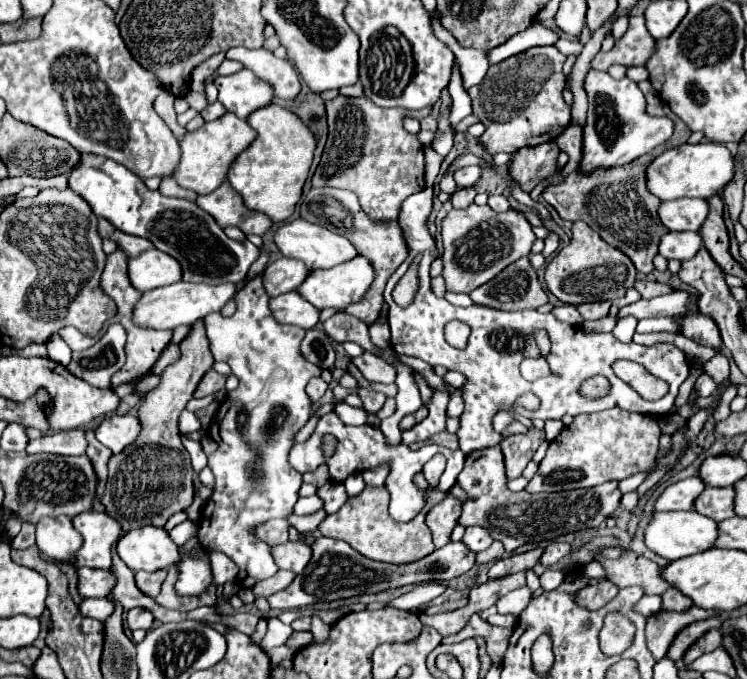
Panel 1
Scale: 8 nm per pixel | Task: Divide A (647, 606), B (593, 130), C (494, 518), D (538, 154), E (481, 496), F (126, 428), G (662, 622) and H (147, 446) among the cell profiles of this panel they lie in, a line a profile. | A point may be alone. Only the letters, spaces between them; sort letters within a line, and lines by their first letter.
A
B
C E
D
F
G
H

